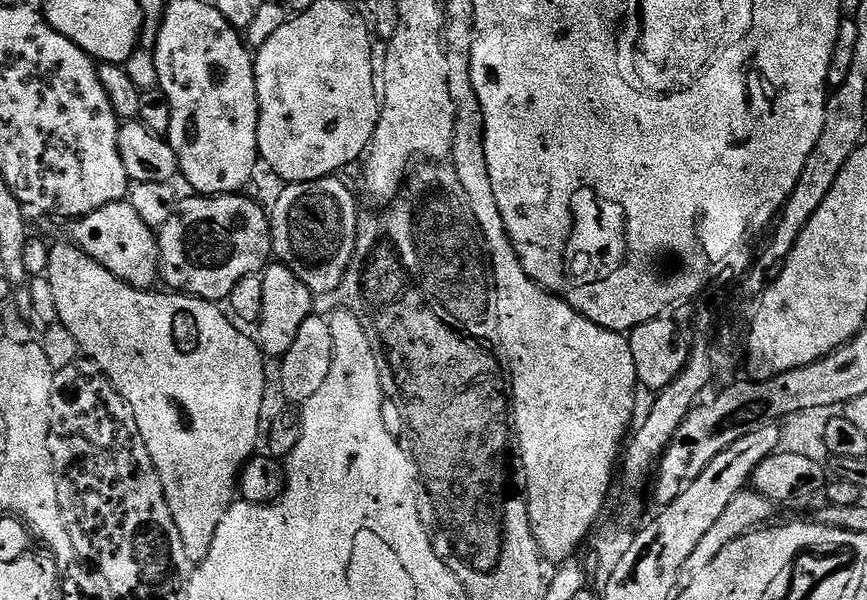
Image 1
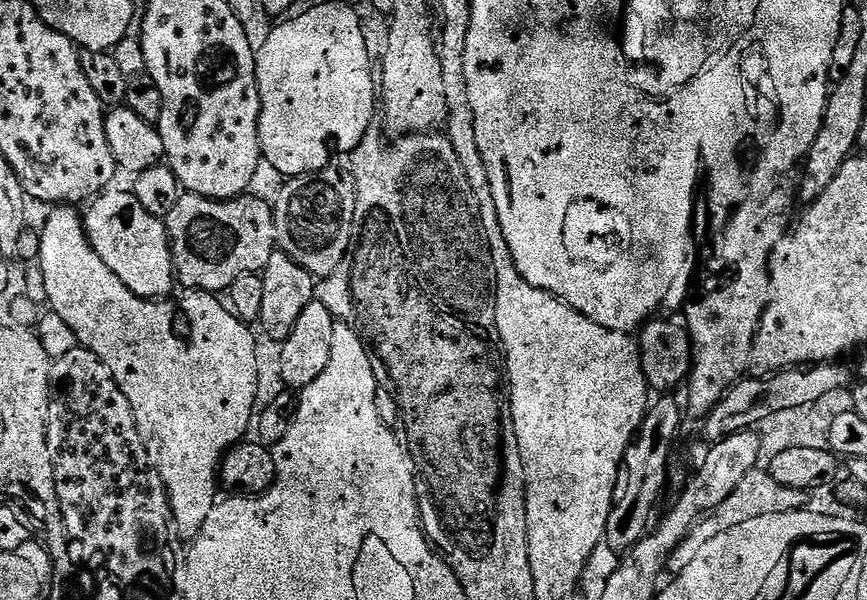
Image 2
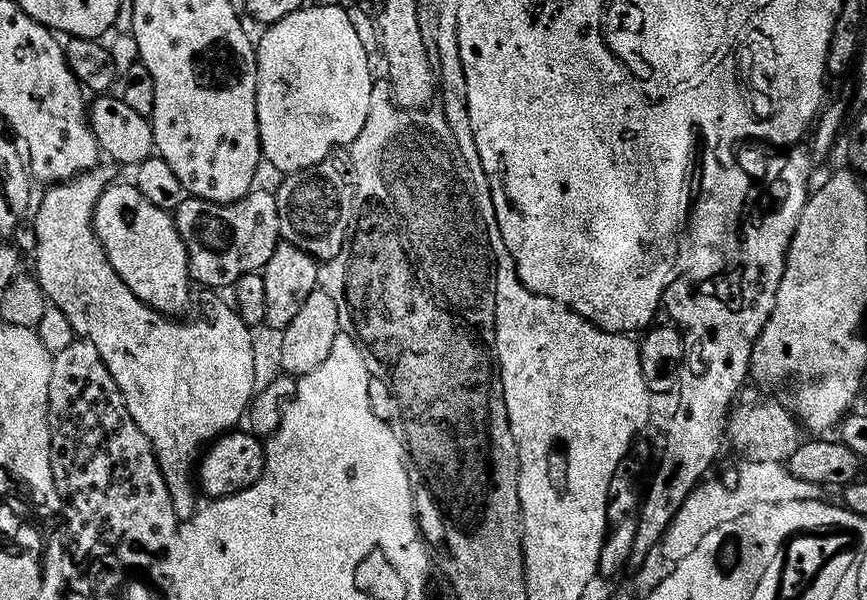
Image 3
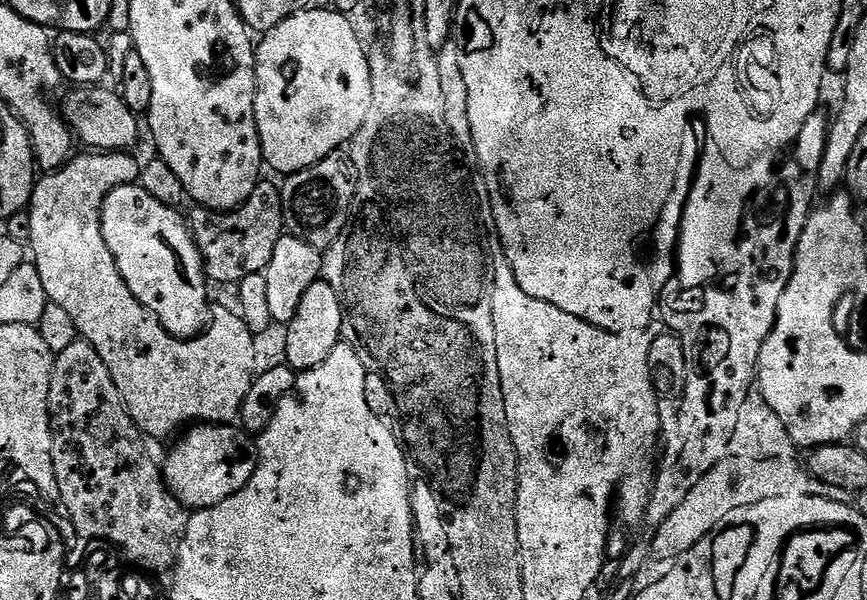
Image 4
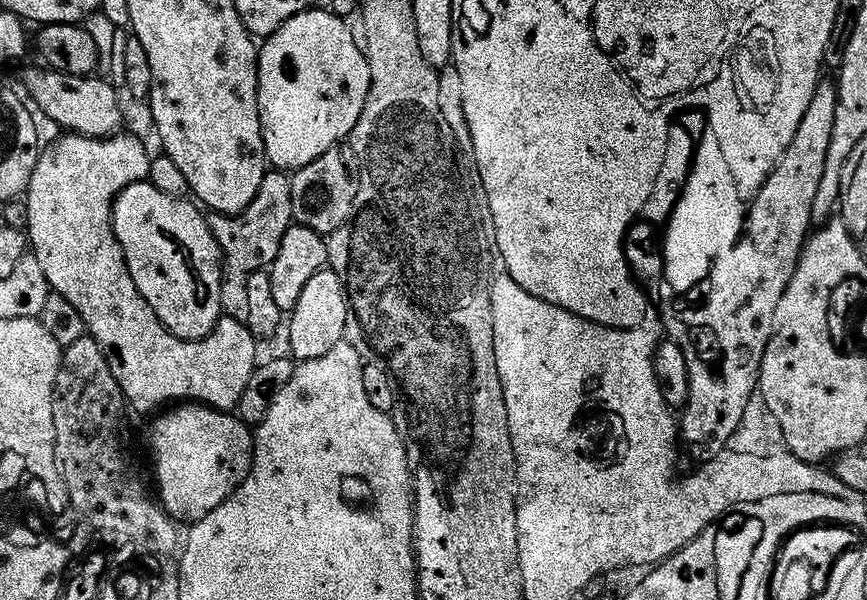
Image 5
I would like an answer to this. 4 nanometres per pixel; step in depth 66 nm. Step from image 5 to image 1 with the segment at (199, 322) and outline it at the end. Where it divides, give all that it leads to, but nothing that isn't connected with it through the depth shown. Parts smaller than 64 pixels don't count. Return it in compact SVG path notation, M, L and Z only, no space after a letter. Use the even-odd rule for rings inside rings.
M127 199L106 204L79 217L73 224L76 224L72 228L73 234L76 235L76 247L81 248L91 260L97 260L102 267L110 270L110 274L145 290L155 285L152 283L157 283L160 263L157 233L138 216L136 209Z

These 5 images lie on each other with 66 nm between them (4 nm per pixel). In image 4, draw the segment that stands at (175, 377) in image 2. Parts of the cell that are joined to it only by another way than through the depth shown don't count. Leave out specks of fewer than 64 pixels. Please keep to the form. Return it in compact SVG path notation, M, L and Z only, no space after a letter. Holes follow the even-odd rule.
M92 150L87 154L89 156L80 156L80 154L73 155L72 159L69 160L64 167L57 168L54 172L41 175L36 181L36 187L32 190L30 219L33 236L30 241L30 252L33 257L36 255L36 257L34 257L34 263L38 270L38 274L42 274L42 286L46 286L46 294L48 295L49 301L53 304L57 304L63 308L63 310L68 311L79 335L87 340L88 343L92 344L94 350L98 350L102 362L106 362L106 366L110 370L110 374L114 378L114 382L122 394L124 405L128 407L128 412L134 418L134 422L137 426L140 427L140 431L143 435L153 437L157 441L160 441L166 439L167 436L173 435L172 437L175 437L181 430L187 429L189 426L195 426L199 423L227 424L235 421L240 415L242 402L246 398L246 394L250 390L252 381L258 372L258 367L256 368L257 337L246 326L246 322L243 318L233 311L233 309L231 312L228 308L220 308L217 312L215 309L214 319L211 321L210 327L203 334L195 338L172 336L162 325L160 325L160 318L155 316L149 308L142 306L142 302L138 302L138 298L134 298L134 294L130 294L130 286L126 286L126 282L122 278L122 274L114 262L114 254L110 254L110 246L106 246L106 238L102 234L100 211L104 208L104 199L108 197L115 188L122 186L123 184L137 183L137 181L141 179L142 164L141 161L136 161L135 158L132 157L132 154L129 154L127 151Z

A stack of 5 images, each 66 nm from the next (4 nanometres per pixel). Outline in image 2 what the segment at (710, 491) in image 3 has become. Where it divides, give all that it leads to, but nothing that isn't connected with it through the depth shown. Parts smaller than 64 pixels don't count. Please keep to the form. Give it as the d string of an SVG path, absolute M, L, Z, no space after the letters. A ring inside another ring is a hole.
M757 470L751 476L747 476L745 480L734 490L734 494L730 494L726 505L726 511L717 511L715 514L709 514L700 523L692 529L690 535L679 544L670 554L668 559L667 571L672 574L678 574L682 570L686 570L686 566L690 566L690 562L694 562L694 558L702 551L702 546L706 546L706 542L710 542L710 538L718 538L718 534L722 530L730 530L730 526L741 524L742 522L750 522L750 518L760 516L763 512L793 512L805 507L805 493L782 486L778 482L774 482L774 478L767 471Z

